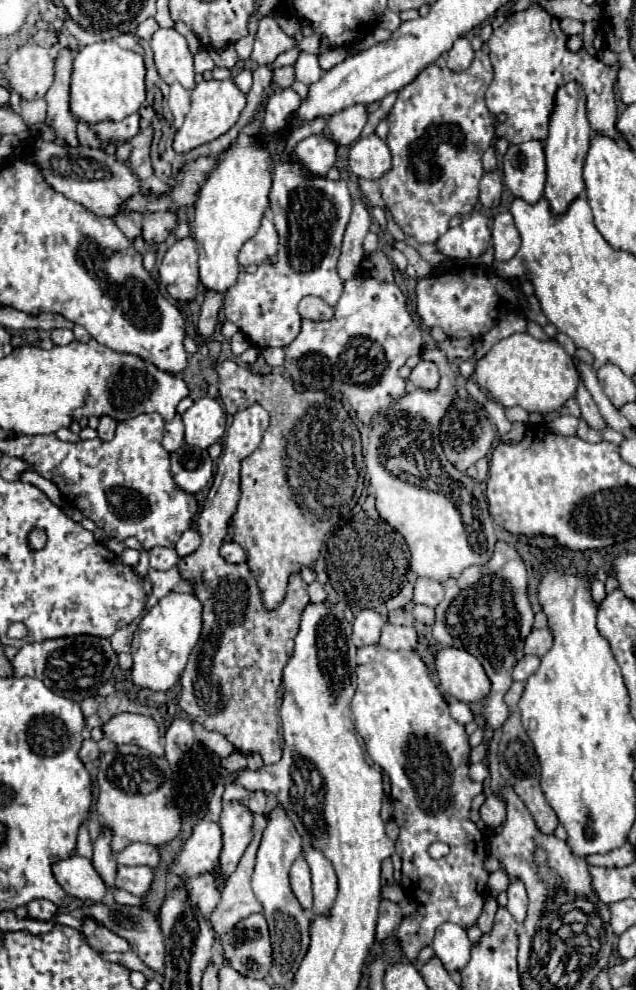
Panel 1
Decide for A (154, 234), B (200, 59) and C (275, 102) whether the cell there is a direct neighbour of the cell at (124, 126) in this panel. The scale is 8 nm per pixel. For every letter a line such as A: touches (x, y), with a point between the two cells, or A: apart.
A: apart
B: apart
C: apart

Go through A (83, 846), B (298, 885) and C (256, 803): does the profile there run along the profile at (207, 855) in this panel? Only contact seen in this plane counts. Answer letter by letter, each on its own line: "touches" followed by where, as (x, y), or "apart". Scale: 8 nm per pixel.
A: apart
B: apart
C: apart

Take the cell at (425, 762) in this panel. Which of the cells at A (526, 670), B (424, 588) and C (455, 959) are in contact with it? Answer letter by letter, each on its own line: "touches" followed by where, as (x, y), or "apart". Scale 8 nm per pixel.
A: apart
B: apart
C: touches (443, 923)

